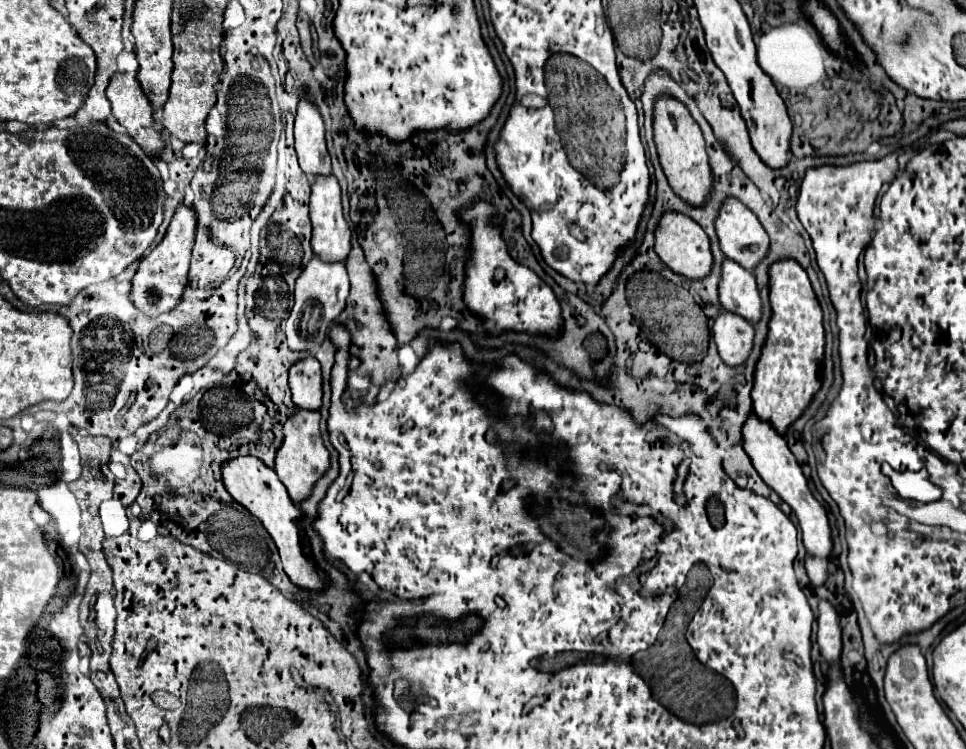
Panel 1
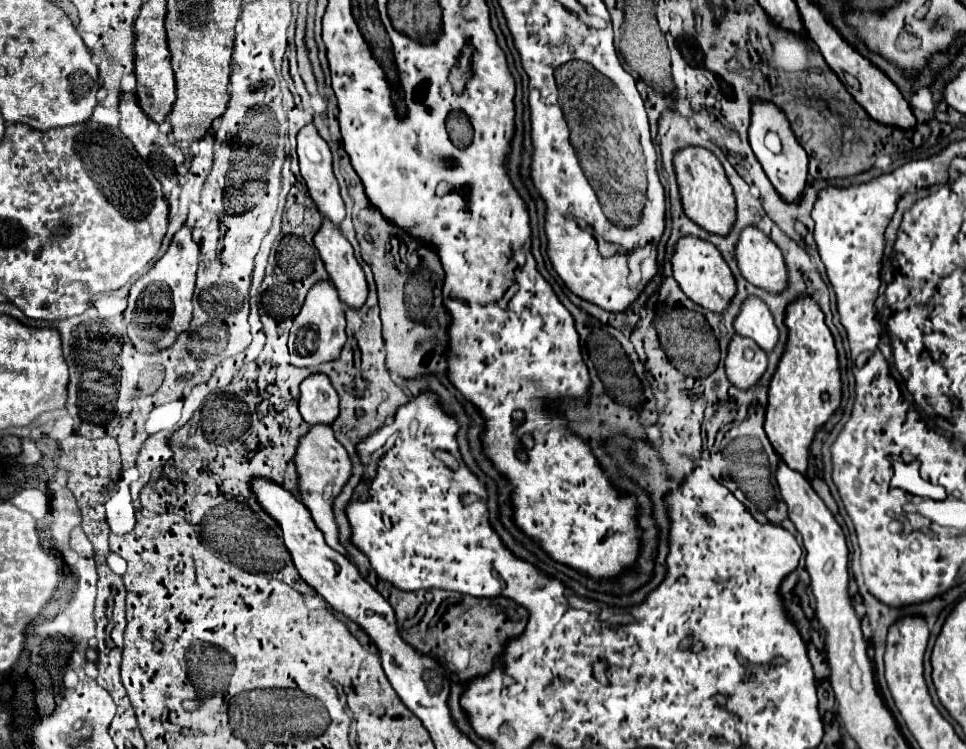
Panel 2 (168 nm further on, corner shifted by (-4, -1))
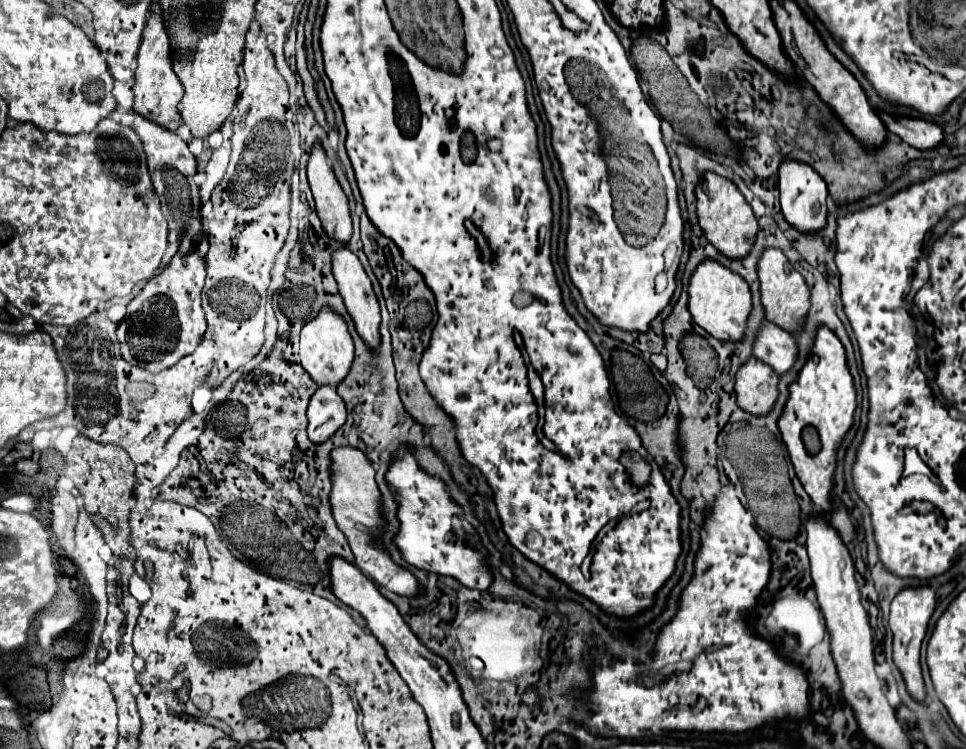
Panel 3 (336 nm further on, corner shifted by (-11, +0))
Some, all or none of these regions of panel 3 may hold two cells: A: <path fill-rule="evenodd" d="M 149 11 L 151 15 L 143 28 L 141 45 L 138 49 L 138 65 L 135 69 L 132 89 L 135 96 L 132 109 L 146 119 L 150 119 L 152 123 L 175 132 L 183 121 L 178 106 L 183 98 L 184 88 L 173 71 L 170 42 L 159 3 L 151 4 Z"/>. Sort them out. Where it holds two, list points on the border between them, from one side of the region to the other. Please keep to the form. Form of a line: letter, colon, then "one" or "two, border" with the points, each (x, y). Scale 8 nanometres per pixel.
A: one

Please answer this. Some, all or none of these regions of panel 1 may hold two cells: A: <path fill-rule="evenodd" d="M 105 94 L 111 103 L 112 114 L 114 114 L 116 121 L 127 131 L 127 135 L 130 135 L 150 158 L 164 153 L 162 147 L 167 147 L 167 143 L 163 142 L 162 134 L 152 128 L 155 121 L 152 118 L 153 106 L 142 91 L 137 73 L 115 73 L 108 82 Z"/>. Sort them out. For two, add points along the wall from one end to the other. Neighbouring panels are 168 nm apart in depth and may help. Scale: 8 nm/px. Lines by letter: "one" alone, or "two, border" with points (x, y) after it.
A: one

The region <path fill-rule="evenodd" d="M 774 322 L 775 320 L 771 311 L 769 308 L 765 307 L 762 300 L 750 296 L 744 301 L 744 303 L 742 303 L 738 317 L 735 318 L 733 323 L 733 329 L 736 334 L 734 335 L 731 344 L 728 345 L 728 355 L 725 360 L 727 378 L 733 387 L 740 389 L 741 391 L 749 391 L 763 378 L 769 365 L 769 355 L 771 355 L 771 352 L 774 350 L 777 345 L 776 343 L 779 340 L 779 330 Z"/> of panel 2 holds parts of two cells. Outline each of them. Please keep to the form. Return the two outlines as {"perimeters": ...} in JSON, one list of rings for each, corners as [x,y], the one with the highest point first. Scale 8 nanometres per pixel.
{"perimeters":[[[[750,296],[742,303],[733,329],[737,335],[756,343],[766,355],[771,355],[779,340],[779,330],[774,322],[771,311],[763,301]]],[[[734,335],[728,345],[725,370],[729,383],[741,391],[749,391],[767,371],[769,355],[744,336]]]]}

